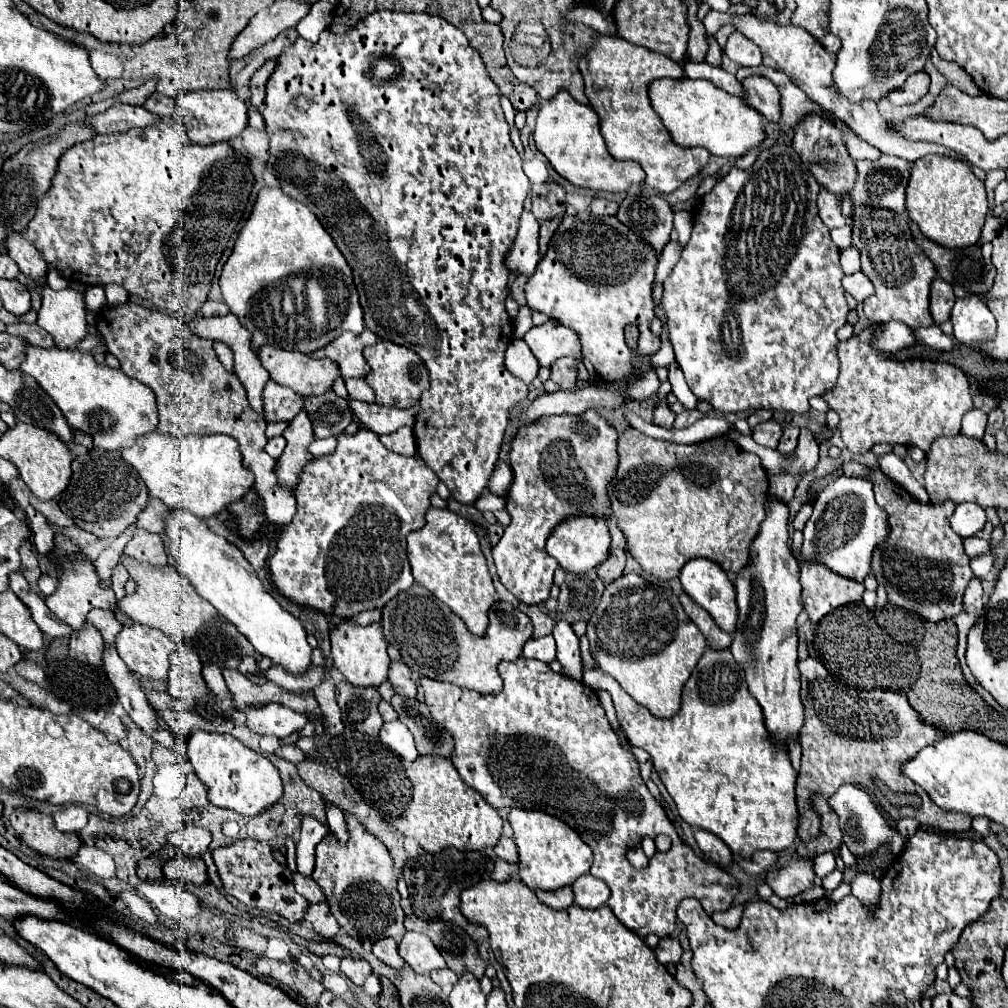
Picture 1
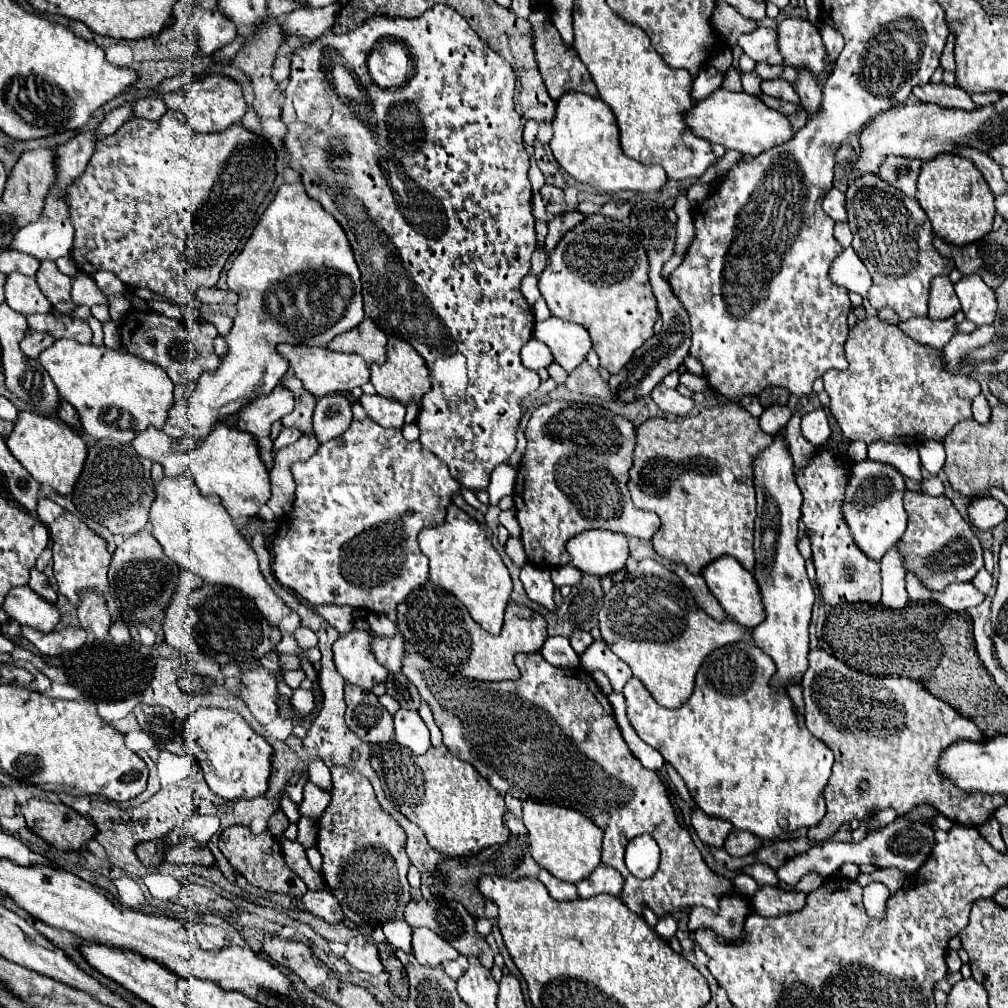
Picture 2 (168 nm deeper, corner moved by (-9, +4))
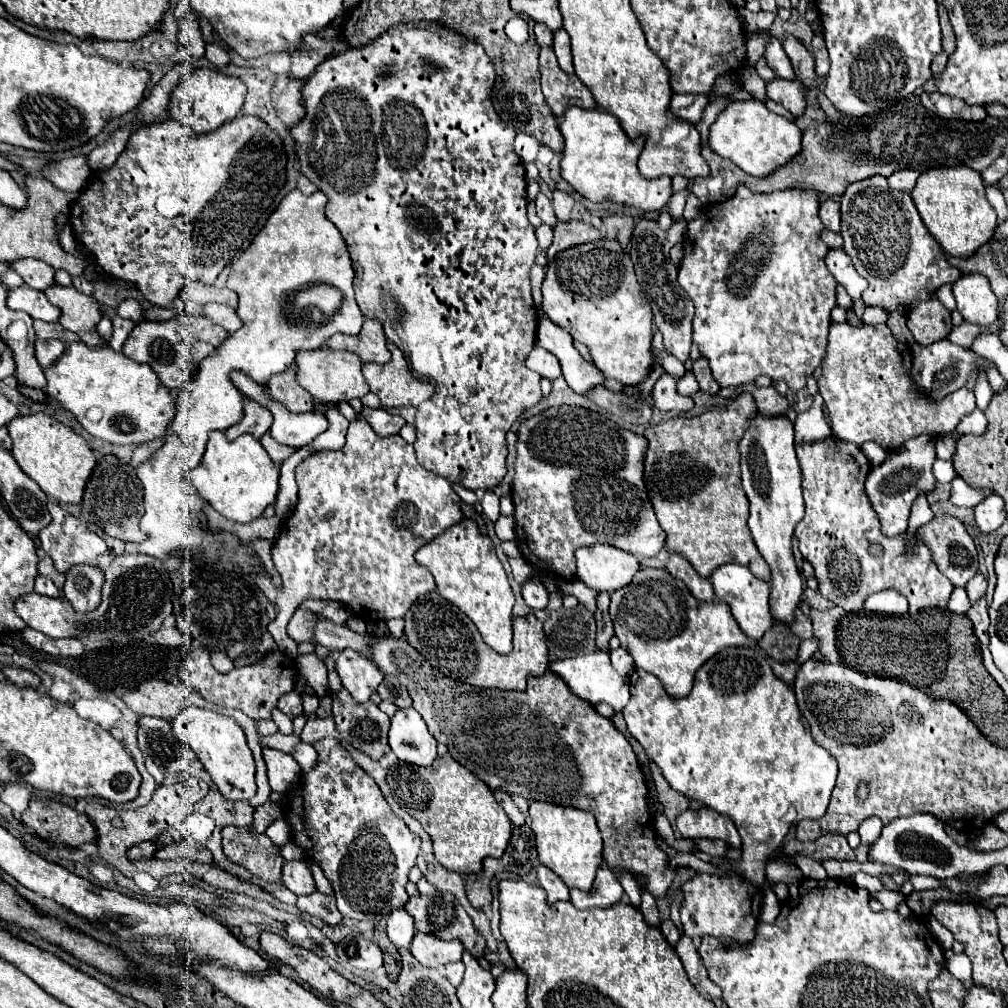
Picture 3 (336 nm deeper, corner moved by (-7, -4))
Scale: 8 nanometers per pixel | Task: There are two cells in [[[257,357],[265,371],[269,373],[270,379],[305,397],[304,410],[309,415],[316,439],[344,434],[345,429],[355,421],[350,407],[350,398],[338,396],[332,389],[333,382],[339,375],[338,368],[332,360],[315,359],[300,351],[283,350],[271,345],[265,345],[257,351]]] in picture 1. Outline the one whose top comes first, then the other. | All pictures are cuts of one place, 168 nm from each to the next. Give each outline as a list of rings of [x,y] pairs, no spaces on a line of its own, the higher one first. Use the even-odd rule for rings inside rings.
[[[265,345],[257,351],[257,357],[259,357],[265,371],[269,373],[270,379],[275,380],[281,386],[291,388],[293,392],[302,394],[304,397],[324,394],[327,389],[332,389],[333,382],[339,375],[338,368],[332,360],[327,358],[315,359],[311,355],[302,354],[300,351],[288,351]]]
[[[333,389],[305,397],[304,410],[309,415],[316,439],[336,437],[355,421],[350,398],[338,396]]]

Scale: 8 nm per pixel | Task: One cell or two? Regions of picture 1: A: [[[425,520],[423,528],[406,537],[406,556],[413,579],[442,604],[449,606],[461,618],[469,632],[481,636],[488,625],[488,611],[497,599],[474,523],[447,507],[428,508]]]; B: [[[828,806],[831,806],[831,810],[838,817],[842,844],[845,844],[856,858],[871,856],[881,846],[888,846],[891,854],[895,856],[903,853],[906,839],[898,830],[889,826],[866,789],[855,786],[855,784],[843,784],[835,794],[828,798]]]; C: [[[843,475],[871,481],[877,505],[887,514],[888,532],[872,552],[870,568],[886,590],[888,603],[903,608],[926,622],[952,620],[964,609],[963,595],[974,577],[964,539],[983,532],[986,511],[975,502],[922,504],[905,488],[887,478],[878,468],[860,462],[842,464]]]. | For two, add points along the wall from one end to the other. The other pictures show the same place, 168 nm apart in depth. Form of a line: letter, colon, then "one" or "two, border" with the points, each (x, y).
A: one
B: one
C: two, border (956, 504), (949, 518), (949, 525), (964, 538)

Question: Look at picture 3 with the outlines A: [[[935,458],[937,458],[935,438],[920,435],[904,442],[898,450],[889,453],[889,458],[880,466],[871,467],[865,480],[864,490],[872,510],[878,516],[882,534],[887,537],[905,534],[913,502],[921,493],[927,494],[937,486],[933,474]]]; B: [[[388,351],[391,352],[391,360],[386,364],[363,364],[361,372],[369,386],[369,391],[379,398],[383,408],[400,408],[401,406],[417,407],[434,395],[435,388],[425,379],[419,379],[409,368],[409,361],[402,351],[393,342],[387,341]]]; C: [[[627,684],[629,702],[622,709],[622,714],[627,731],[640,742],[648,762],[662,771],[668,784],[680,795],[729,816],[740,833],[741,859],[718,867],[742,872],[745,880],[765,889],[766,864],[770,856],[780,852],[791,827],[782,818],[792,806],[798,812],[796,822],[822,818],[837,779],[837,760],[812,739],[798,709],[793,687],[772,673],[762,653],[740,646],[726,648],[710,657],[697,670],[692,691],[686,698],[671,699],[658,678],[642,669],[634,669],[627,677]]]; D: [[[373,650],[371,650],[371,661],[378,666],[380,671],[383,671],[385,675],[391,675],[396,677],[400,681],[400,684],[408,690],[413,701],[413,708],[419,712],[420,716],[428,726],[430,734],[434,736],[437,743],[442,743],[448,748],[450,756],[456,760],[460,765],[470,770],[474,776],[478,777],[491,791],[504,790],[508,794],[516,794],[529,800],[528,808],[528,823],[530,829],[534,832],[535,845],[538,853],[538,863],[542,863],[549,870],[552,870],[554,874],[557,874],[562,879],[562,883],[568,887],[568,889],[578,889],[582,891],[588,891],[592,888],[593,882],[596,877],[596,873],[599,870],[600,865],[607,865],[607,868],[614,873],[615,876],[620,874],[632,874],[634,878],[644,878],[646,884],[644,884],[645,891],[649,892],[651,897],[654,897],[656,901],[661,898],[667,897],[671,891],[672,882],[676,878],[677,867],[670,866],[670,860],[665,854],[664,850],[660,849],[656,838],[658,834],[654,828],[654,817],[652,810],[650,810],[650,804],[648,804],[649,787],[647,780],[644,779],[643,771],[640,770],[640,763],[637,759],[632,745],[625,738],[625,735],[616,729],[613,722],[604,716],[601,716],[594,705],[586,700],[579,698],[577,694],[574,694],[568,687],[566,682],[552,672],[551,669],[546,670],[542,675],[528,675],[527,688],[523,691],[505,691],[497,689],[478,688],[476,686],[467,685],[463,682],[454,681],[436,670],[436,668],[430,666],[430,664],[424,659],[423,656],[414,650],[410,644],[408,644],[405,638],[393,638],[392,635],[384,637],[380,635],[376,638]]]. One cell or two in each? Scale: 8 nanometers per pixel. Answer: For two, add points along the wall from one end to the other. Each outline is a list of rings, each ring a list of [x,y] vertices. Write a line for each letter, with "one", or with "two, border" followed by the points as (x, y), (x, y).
A: one
B: one
C: one
D: two, border (530, 801), (548, 801), (590, 812), (595, 818), (602, 838), (601, 855), (604, 863)

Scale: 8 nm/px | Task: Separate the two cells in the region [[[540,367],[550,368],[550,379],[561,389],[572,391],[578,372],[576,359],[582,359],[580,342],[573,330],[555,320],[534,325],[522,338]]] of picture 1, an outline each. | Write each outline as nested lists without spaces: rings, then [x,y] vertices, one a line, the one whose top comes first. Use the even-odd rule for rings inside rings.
[[[553,319],[543,325],[534,325],[522,339],[540,367],[550,368],[552,362],[564,357],[582,359],[575,332]]]
[[[570,357],[559,358],[550,366],[550,379],[561,385],[561,389],[572,391],[577,379],[576,359]]]

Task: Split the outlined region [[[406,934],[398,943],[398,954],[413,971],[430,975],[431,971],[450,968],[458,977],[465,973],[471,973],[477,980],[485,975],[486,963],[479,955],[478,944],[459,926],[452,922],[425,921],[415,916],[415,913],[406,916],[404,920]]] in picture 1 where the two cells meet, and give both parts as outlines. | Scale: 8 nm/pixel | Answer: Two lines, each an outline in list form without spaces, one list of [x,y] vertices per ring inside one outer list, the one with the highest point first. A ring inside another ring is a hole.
[[[415,913],[406,916],[404,925],[406,931],[428,936],[445,958],[447,967],[458,977],[471,973],[480,981],[485,975],[487,964],[479,955],[478,944],[459,926],[452,925],[452,922],[425,921]]]
[[[406,931],[398,943],[398,954],[413,971],[430,975],[431,971],[445,969],[445,958],[437,950],[428,936],[418,932]]]

